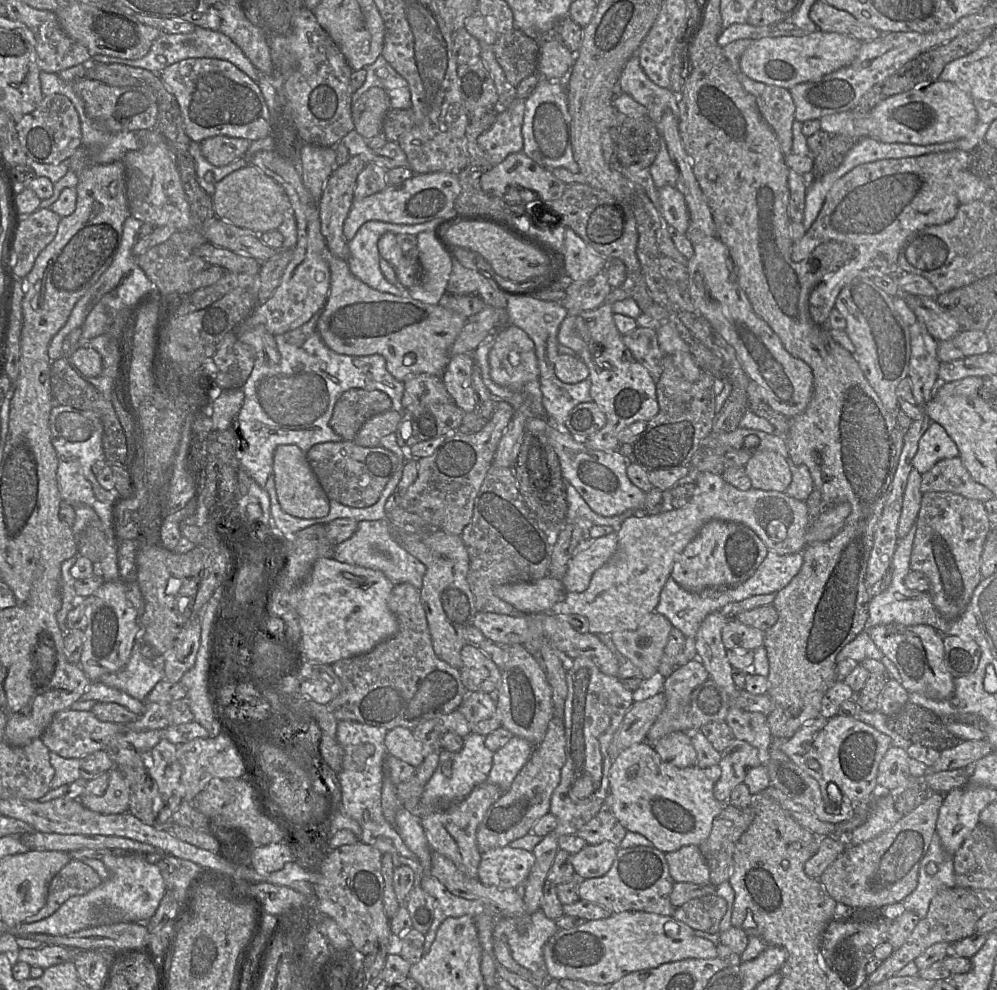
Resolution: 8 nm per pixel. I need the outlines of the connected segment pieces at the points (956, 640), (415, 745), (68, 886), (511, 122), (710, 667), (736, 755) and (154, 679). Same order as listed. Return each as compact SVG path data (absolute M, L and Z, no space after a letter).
M943 635L944 661L954 678L971 675L977 669L981 649L974 641L965 641L955 635Z
M395 727L385 735L386 752L398 759L418 767L425 758L423 744L417 740L412 730L405 727Z
M70 860L51 880L44 906L26 917L24 923L40 921L52 915L65 901L84 895L102 882L98 873L79 860Z
M516 98L497 114L493 125L477 138L492 166L501 163L509 154L523 150L522 123L525 100Z
M719 611L713 612L709 614L701 623L697 634L696 634L696 651L697 651L697 658L702 662L705 669L708 671L710 678L714 680L720 687L722 687L729 695L734 694L737 690L739 690L732 678L732 669L729 660L727 659L727 649L725 648L723 642L722 642L722 629L726 625L729 619L734 618L728 618L724 615L722 615Z
M734 739L721 752L719 766L721 776L714 786L714 796L720 802L728 803L732 790L744 783L748 771L761 766L758 750L746 741Z
M138 639L126 666L120 671L101 676L99 681L144 701L155 685L163 679L166 676L162 656L157 656Z

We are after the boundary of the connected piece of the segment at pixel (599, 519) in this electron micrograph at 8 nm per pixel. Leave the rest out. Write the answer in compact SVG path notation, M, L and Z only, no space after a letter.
M565 481L567 513L564 523L582 522L586 523L586 532L593 525L606 525L618 532L622 522L635 513L640 513L636 510L627 510L622 514L605 517L595 513L585 500L581 497L578 491L570 483Z

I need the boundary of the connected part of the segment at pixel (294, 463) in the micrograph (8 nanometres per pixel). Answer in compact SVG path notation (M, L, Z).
M279 445L273 455L275 490L282 510L294 517L313 519L325 517L330 511L329 499L315 476L304 453L296 445Z

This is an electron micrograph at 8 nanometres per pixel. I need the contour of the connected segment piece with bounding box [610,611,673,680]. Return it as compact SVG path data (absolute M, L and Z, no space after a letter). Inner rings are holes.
M654 611L647 614L635 630L610 634L619 653L629 659L642 673L644 680L655 679L673 625Z

